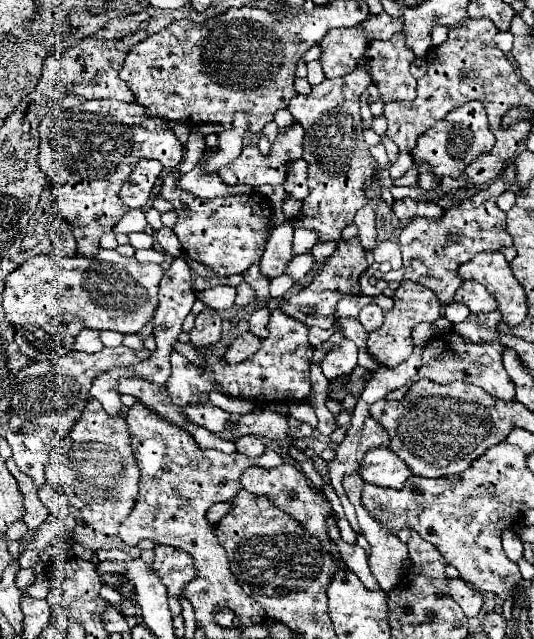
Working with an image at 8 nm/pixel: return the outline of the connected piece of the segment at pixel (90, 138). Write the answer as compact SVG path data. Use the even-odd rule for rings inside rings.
M92 99L92 101L84 101L68 111L62 111L58 115L56 121L52 121L52 129L50 129L50 137L56 139L60 131L64 131L64 139L62 145L56 147L56 143L52 143L54 147L44 145L42 149L42 157L46 157L46 163L42 163L42 171L46 173L48 181L54 185L52 195L54 195L54 207L64 215L66 221L70 221L70 225L74 227L74 237L78 243L78 255L82 257L94 257L94 253L98 253L100 249L100 237L106 231L112 231L112 227L126 215L126 207L122 203L122 199L118 197L118 191L122 189L124 181L130 177L130 169L136 169L138 159L146 157L146 159L158 159L164 167L178 167L180 159L182 159L182 143L180 139L174 135L174 131L162 123L162 119L158 117L150 117L146 115L146 109L142 109L142 105L138 103L124 103L124 101L116 101L116 99ZM54 161L70 161L72 167L62 167L56 165Z

